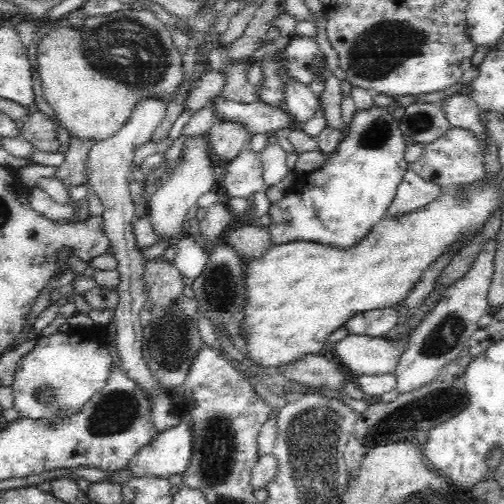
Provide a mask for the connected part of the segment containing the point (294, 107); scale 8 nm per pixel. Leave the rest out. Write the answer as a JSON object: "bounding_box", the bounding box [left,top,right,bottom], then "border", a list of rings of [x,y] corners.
{"bounding_box":[283,79,319,124],"border":[[[286,79],[283,84],[283,96],[286,110],[298,124],[313,119],[318,110],[319,96],[308,85],[300,83],[298,79]]]}

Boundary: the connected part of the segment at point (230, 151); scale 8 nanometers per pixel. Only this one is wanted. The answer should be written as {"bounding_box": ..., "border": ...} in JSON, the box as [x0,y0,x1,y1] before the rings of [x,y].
{"bounding_box":[207,119,251,162],"border":[[[216,119],[207,132],[212,152],[228,162],[238,156],[242,149],[248,148],[251,135],[242,123],[230,122],[226,119]]]}

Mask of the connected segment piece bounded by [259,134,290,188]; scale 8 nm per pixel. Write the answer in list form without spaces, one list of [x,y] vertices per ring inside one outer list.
[[[268,134],[264,150],[259,152],[260,161],[262,161],[262,177],[267,188],[280,182],[290,170],[286,166],[286,154],[287,152],[276,141],[276,136]]]

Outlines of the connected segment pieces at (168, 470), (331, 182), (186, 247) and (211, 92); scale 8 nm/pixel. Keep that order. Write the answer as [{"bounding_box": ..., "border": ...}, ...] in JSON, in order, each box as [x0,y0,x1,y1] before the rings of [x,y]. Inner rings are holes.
[{"bounding_box":[127,420,190,479],"border":[[[180,420],[144,446],[130,459],[127,469],[134,478],[154,476],[168,479],[174,474],[183,474],[188,466],[190,431],[187,422]]]},{"bounding_box":[267,105,409,250],"border":[[[374,105],[370,109],[357,110],[347,127],[349,133],[342,136],[340,144],[324,166],[308,176],[306,187],[300,188],[300,180],[294,180],[287,193],[279,201],[271,203],[271,222],[267,226],[271,244],[306,241],[346,250],[360,242],[387,214],[401,176],[408,168],[409,163],[404,160],[404,149],[409,141],[400,130],[399,120],[389,113],[387,107],[379,108]]]},{"bounding_box":[173,236,208,278],"border":[[[184,236],[175,242],[176,255],[173,266],[186,278],[198,278],[206,266],[208,254],[191,236]]]},{"bounding_box":[185,70,225,113],"border":[[[217,70],[203,73],[197,80],[194,88],[189,92],[185,102],[185,110],[196,113],[198,110],[209,106],[213,99],[220,95],[225,87],[225,76]]]}]

